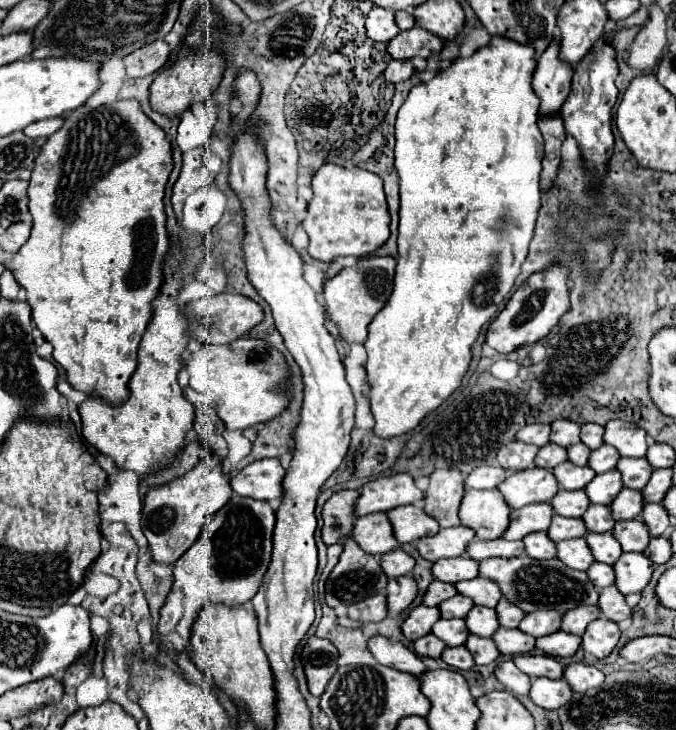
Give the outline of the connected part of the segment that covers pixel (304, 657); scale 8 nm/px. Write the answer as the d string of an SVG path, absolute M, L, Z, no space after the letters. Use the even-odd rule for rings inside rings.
M312 636L304 644L300 660L302 660L302 666L304 666L304 674L306 674L310 694L320 696L324 692L326 684L330 682L332 674L338 668L336 666L338 650L334 648L334 644L330 640L322 640L322 638Z

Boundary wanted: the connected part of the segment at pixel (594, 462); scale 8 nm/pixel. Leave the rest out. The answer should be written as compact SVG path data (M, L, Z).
M604 444L604 446L600 446L598 450L594 450L594 452L590 454L588 466L590 466L596 474L604 474L604 472L608 472L608 470L614 470L616 464L618 464L618 460L620 460L618 450L616 450L614 446Z

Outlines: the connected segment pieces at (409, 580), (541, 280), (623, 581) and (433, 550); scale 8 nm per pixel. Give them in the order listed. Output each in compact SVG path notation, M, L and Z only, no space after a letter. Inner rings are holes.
M412 574L394 578L388 582L388 610L398 614L406 610L418 596L418 584Z
M552 264L540 272L534 272L508 300L506 308L488 328L488 344L502 354L514 352L516 348L528 346L544 338L558 320L570 310L570 268Z
M624 552L614 564L616 586L622 594L642 592L650 582L652 572L654 564L650 564L650 560L646 560L646 556L640 552Z
M466 526L442 528L436 536L422 538L418 542L418 552L422 558L434 562L440 558L458 558L466 552L468 544L476 538L476 532Z

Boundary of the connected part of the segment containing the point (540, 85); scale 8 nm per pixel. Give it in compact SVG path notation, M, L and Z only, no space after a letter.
M554 40L536 62L532 76L534 94L540 98L540 116L558 114L572 82L572 66L558 60L558 40Z

